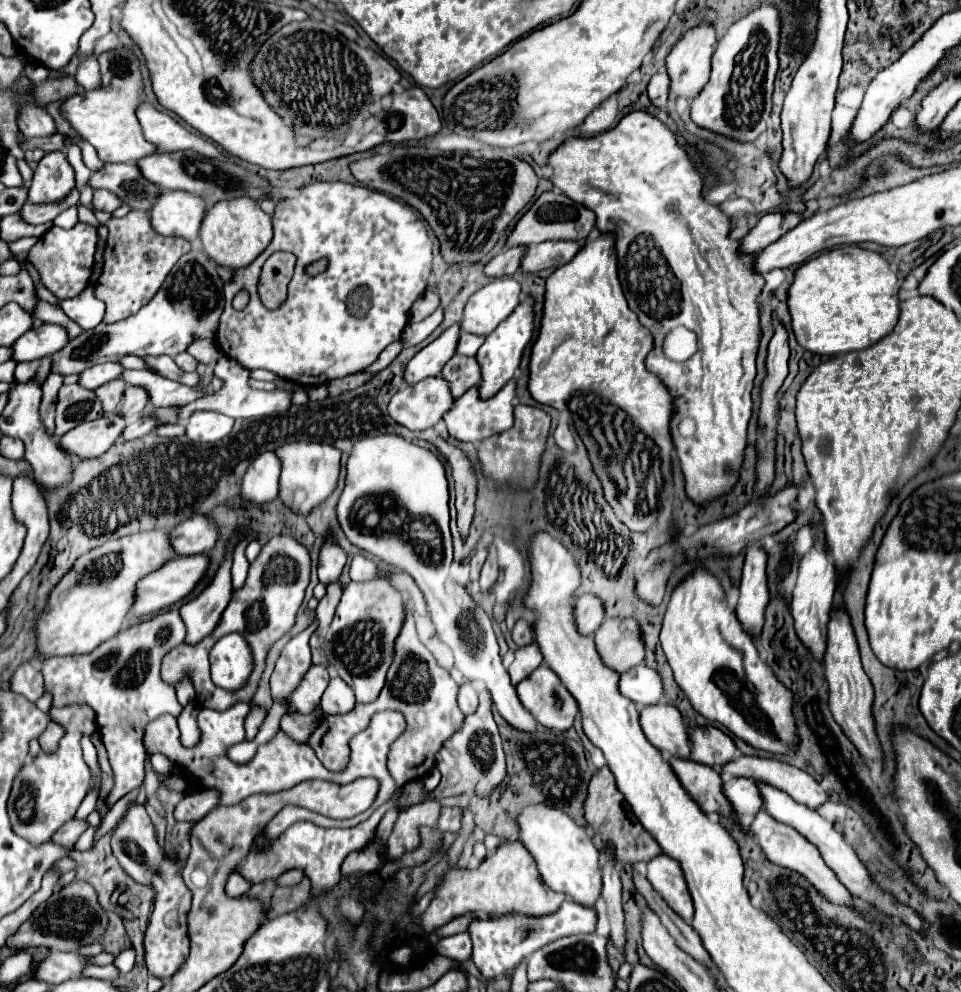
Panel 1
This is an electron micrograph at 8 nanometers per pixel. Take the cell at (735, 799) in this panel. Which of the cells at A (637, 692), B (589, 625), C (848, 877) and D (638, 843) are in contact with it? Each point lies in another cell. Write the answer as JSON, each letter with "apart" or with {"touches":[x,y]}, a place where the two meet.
{"A":"apart","B":"apart","C":{"touches":[757,792]},"D":"apart"}

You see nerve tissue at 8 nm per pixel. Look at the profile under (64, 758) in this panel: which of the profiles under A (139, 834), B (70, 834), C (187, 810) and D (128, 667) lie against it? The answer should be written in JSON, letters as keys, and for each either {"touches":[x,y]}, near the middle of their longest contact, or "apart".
{"A":"apart","B":{"touches":[60,827]},"C":"apart","D":{"touches":[81,702]}}

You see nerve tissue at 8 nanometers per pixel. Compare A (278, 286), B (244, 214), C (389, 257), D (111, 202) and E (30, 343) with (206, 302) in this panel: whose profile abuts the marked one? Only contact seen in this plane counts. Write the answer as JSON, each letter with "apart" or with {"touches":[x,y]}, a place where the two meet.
{"A":"apart","B":{"touches":[206,254]},"C":{"touches":[222,309]},"D":"apart","E":{"touches":[60,348]}}

